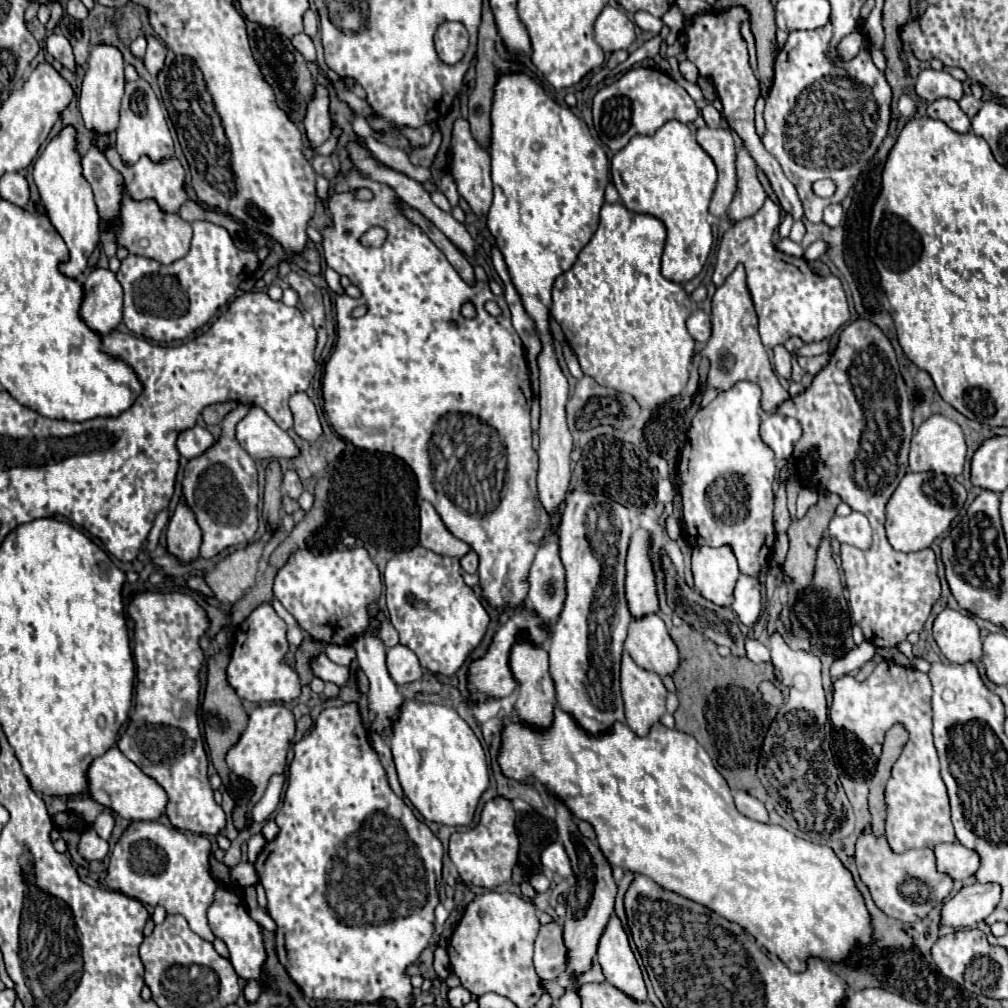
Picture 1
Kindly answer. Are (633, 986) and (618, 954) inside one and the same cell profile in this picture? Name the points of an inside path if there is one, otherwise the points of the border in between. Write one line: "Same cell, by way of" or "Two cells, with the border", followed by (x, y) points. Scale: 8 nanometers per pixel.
Same cell, by way of (621, 973)

